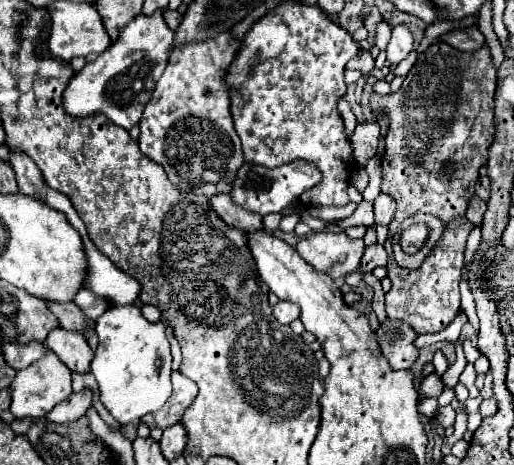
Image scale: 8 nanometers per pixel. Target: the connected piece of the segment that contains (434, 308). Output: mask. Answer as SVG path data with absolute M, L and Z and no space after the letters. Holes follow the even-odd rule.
M439 41L433 43L427 51L423 51L405 77L401 89L391 95L371 95L371 107L373 111L383 109L389 117L389 131L385 135L385 153L381 157L381 167L383 167L383 183L381 191L391 195L397 203L397 215L393 223L389 225L389 237L385 241L387 253L389 253L389 279L393 283L391 291L385 295L387 303L387 315L391 319L401 319L409 323L417 333L437 333L445 329L457 315L459 311L459 279L461 279L461 269L463 269L463 251L465 251L465 241L475 227L467 217L467 203L475 195L475 183L479 179L479 169L487 163L489 147L495 137L495 121L493 121L493 111L495 111L495 89L497 89L497 69L491 59L489 47L481 47L479 51L457 51L451 45ZM417 211L427 211L435 213L443 221L447 221L447 231L437 243L435 251L423 261L423 265L415 271L397 267L391 251L391 237L393 237L393 227L397 227L405 217L417 213Z

